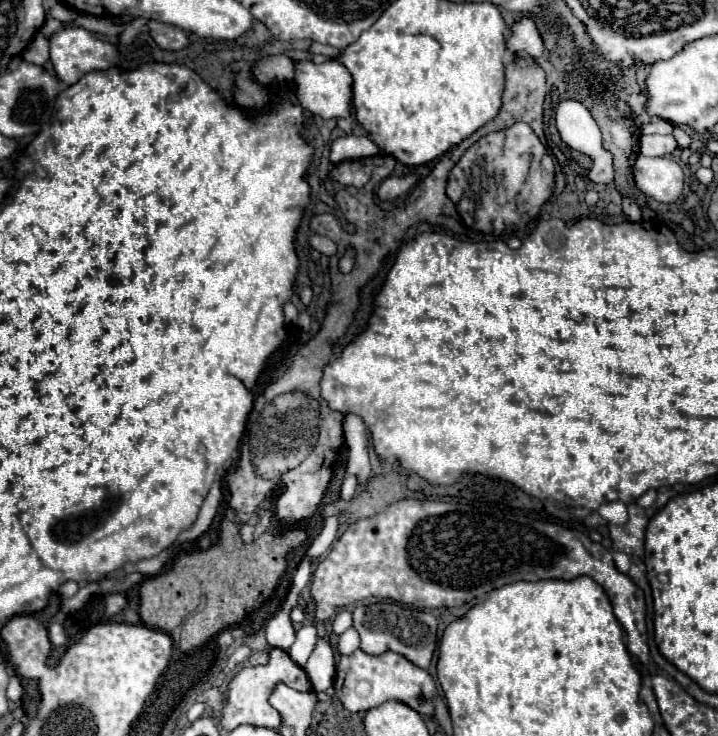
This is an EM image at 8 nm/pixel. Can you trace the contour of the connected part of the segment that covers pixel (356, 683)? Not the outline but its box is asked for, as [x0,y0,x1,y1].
[335,649,437,715]

